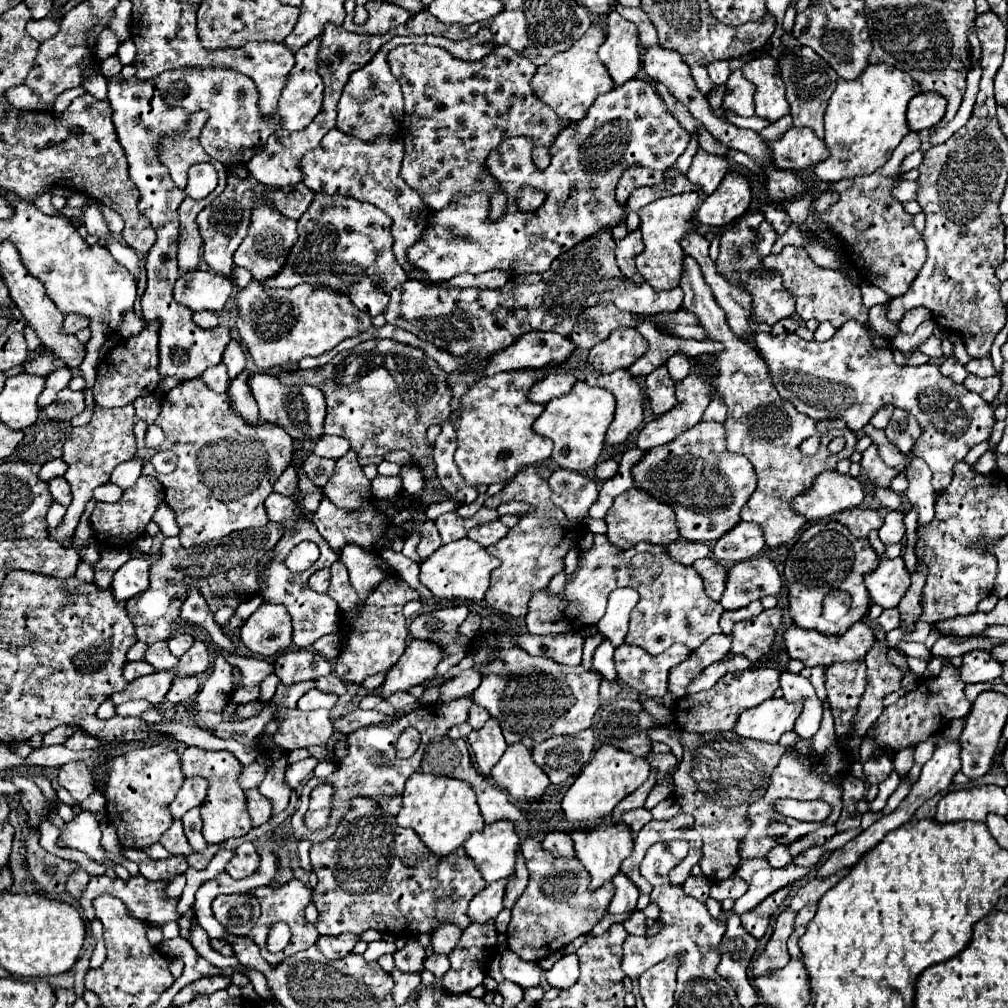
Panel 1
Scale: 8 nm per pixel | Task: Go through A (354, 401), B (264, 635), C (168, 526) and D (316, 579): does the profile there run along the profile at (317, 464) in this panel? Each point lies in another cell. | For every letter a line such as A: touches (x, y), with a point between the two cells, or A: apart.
A: apart
B: apart
C: apart
D: apart

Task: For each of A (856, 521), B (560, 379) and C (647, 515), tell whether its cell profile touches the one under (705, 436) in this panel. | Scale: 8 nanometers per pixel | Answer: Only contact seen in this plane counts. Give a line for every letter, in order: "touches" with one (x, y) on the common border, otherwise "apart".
A: apart
B: apart
C: touches (665, 503)

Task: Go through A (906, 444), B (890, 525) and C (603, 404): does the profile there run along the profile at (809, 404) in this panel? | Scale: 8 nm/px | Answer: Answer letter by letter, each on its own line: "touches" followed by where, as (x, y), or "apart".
A: touches (917, 421)
B: apart
C: apart

